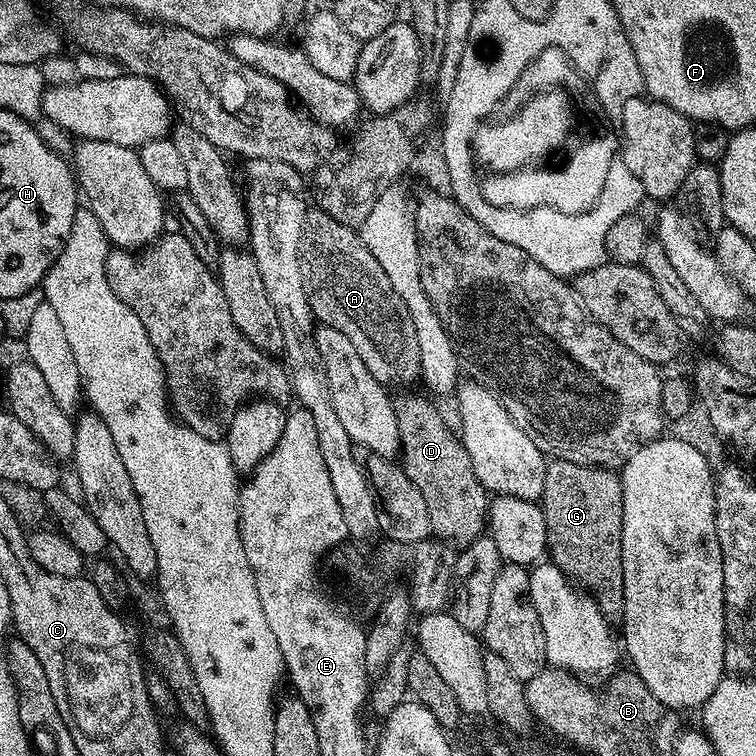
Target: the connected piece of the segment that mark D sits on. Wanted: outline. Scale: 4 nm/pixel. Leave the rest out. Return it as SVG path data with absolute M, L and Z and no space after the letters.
M404 390L401 396L393 395L392 409L394 418L398 422L398 434L400 435L400 450L398 453L398 463L402 469L402 475L410 478L414 486L422 493L422 498L426 498L426 514L430 514L430 526L433 533L441 541L463 546L474 542L485 531L488 505L490 503L489 493L478 482L478 478L472 469L470 454L466 454L464 441L460 439L455 431L448 429L448 424L444 421L444 416L427 400L427 395L419 396L416 392Z

